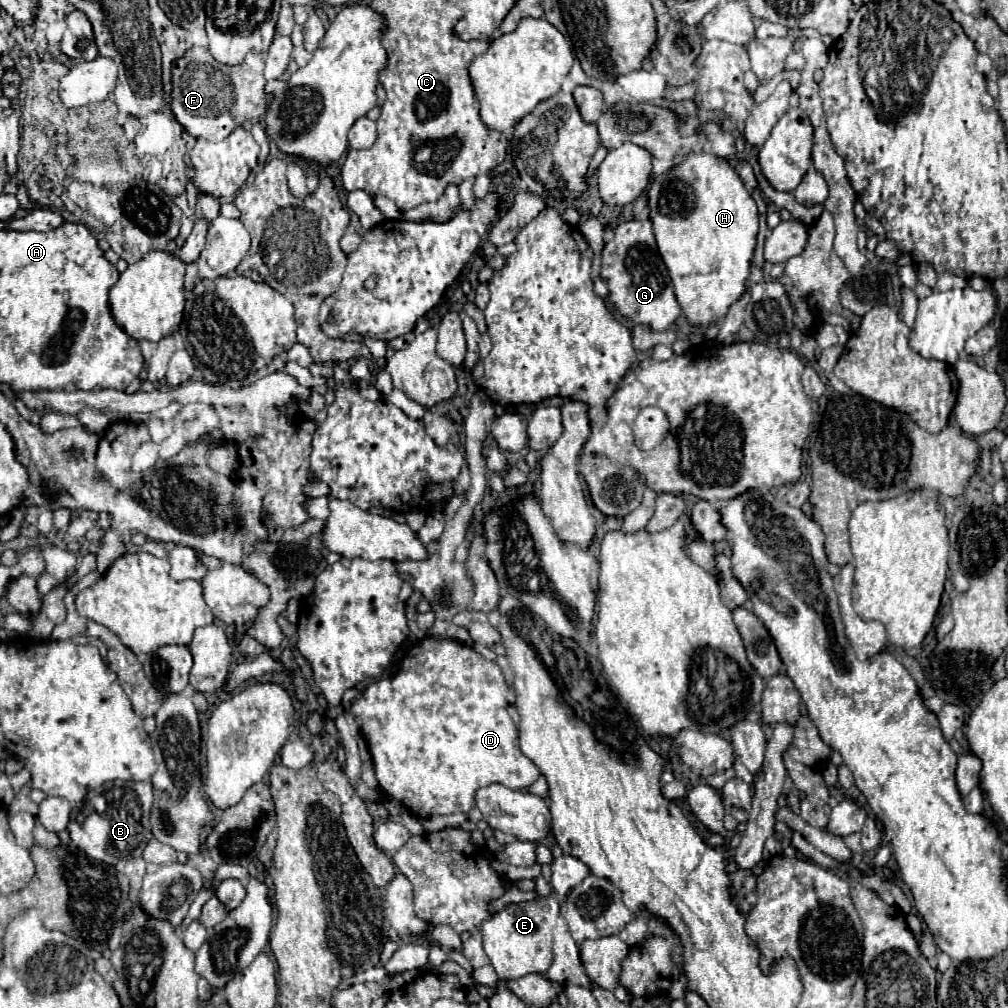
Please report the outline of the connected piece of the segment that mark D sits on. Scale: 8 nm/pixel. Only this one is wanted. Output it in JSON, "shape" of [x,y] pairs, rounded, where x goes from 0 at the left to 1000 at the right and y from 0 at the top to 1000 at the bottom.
{"shape":[[[447,597],[443,603],[445,603],[445,607],[439,607],[439,609],[432,607],[432,617],[427,623],[426,629],[424,628],[419,636],[410,638],[410,641],[407,639],[407,644],[398,655],[398,664],[390,670],[390,673],[378,673],[374,677],[366,679],[358,690],[348,698],[348,706],[352,708],[352,718],[356,720],[358,728],[364,734],[364,742],[366,742],[366,748],[370,752],[372,770],[377,783],[387,793],[395,794],[400,800],[404,800],[410,806],[410,810],[414,810],[414,812],[426,812],[432,808],[441,810],[441,808],[451,808],[451,806],[465,806],[471,800],[471,786],[475,782],[493,776],[493,778],[499,778],[499,780],[509,782],[509,784],[521,784],[535,770],[535,764],[531,762],[531,758],[523,750],[519,750],[519,746],[515,744],[515,736],[513,736],[515,709],[511,699],[509,699],[509,685],[501,679],[501,673],[499,673],[495,661],[491,657],[481,655],[479,651],[475,651],[469,645],[469,635],[466,630],[463,631],[465,629],[463,625],[449,618],[448,614],[455,607],[449,607]]]}

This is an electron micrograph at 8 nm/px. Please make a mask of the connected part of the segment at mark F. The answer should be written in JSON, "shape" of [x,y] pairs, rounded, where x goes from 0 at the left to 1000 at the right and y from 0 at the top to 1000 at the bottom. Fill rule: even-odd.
{"shape":[[[189,48],[178,62],[172,62],[170,67],[170,109],[174,119],[189,133],[191,137],[201,139],[221,139],[229,129],[239,125],[245,119],[257,119],[265,111],[265,79],[261,77],[261,62],[259,52],[249,52],[243,60],[231,67],[217,63],[207,50]],[[233,95],[233,97],[227,97]]]}

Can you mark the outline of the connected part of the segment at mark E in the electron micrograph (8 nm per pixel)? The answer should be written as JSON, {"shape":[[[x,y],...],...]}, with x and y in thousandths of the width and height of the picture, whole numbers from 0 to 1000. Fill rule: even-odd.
{"shape":[[[545,889],[529,895],[503,897],[499,903],[487,907],[487,911],[475,919],[479,942],[497,974],[513,972],[525,964],[539,966],[547,958],[547,921],[553,913],[553,907],[555,897],[549,889]]]}

